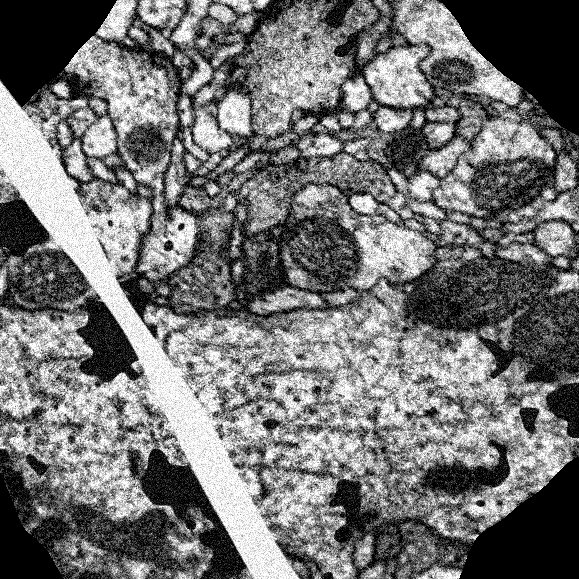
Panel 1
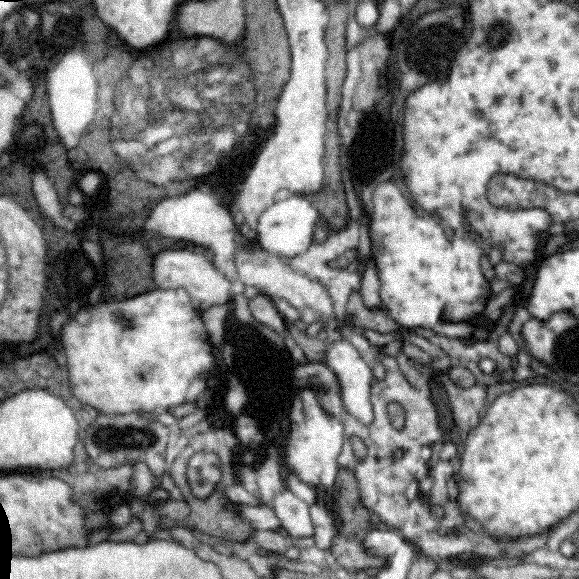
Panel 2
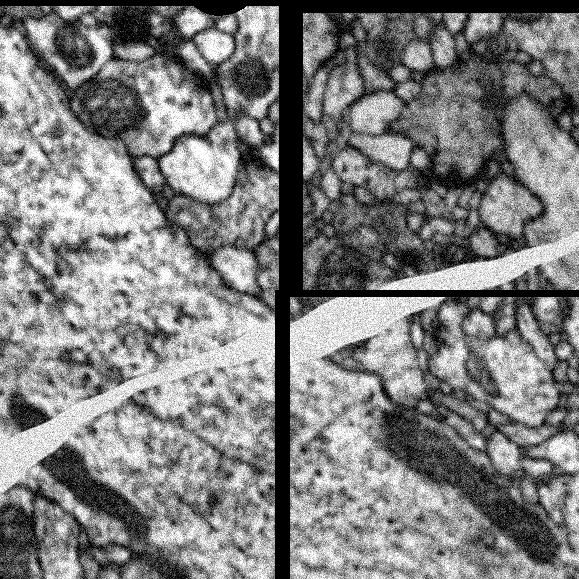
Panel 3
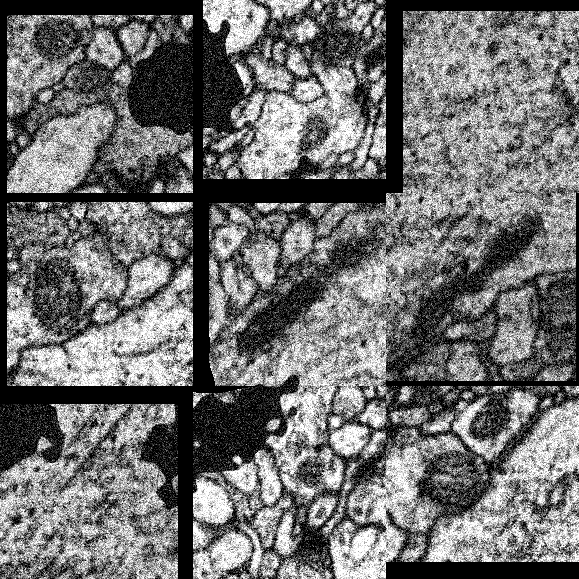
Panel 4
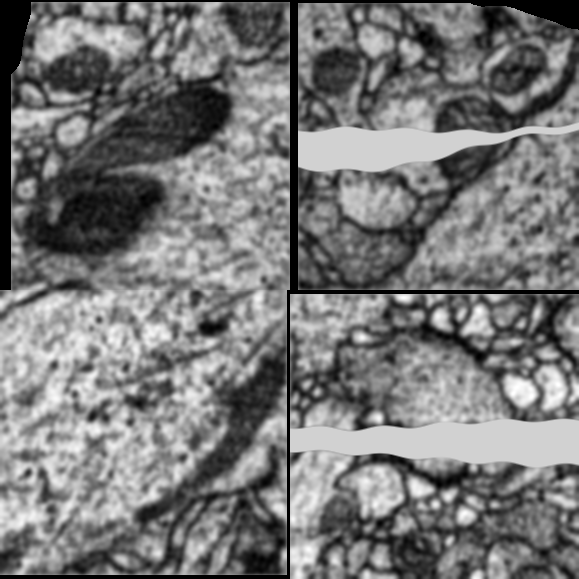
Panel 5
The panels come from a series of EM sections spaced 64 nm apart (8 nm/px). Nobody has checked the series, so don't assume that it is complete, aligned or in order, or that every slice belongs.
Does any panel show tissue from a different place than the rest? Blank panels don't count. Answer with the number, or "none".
2

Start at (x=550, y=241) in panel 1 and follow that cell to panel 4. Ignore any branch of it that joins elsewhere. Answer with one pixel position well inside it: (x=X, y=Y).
(x=296, y=243)

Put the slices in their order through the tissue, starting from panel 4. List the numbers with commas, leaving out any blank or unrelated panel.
4, 3, 5, 1

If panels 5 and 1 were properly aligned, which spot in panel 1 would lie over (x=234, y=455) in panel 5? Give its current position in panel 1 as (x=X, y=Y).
(x=185, y=571)

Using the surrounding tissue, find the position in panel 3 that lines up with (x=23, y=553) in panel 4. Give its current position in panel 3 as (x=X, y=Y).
(x=137, y=338)

